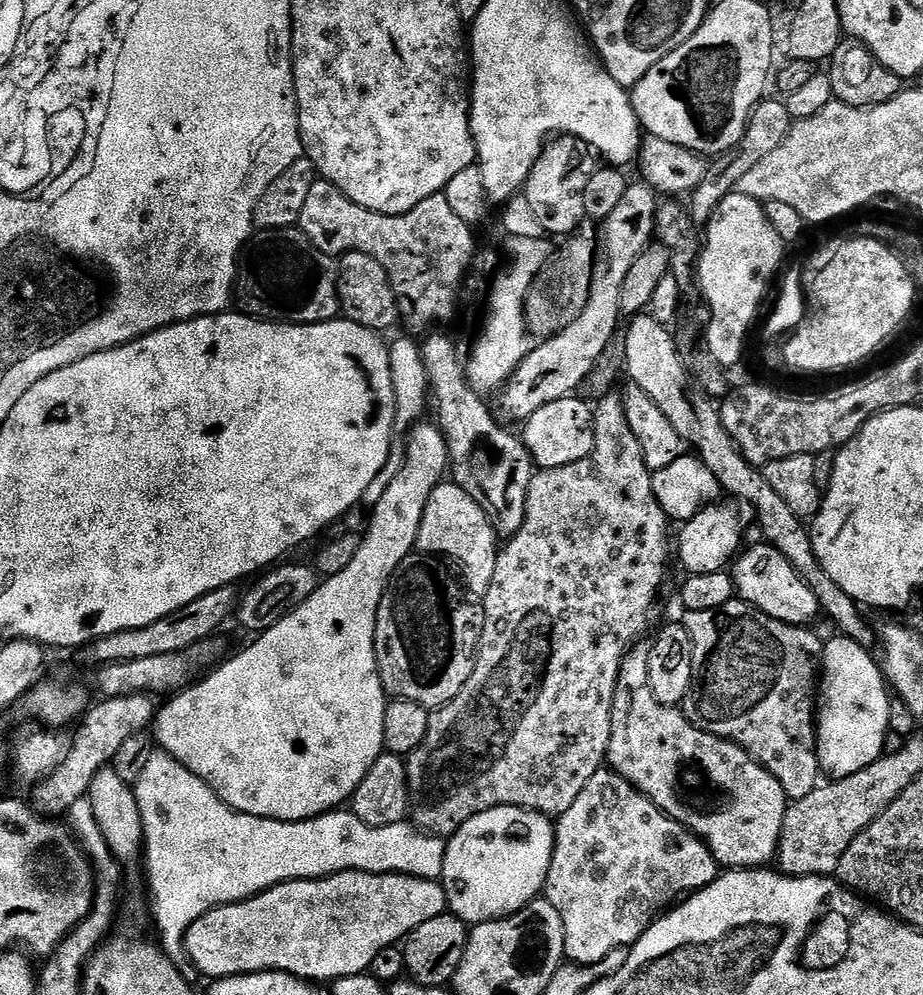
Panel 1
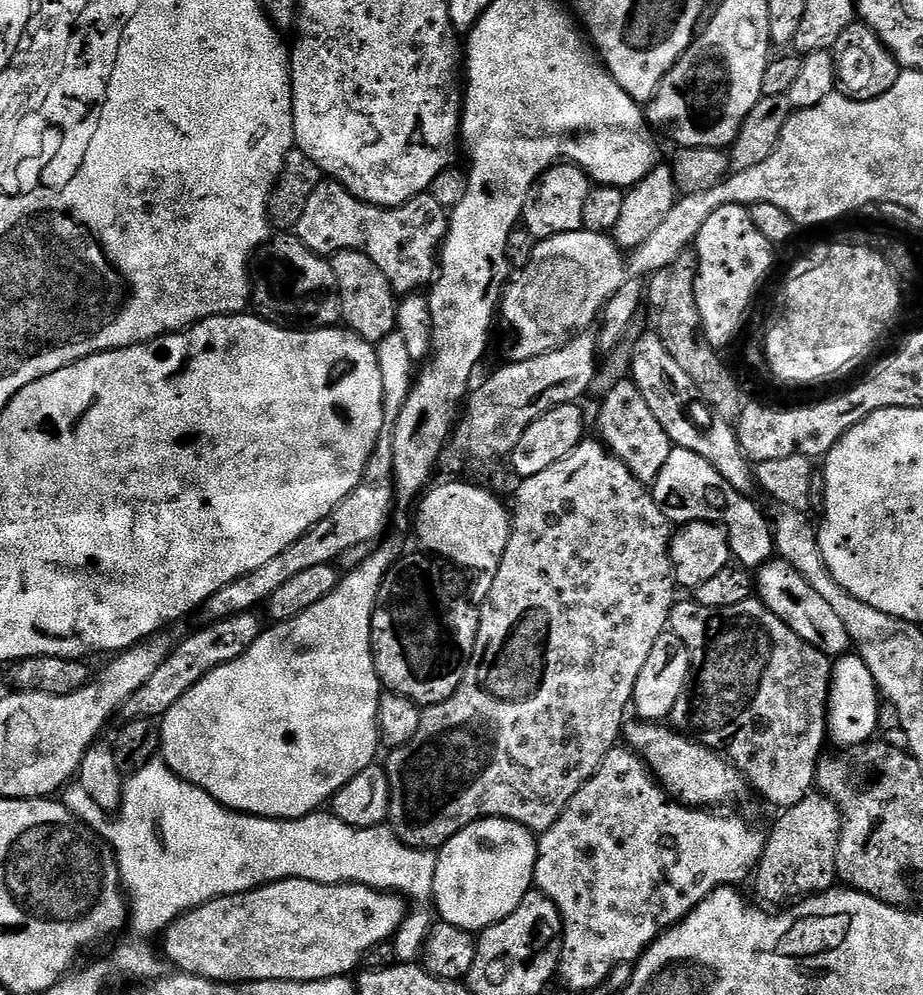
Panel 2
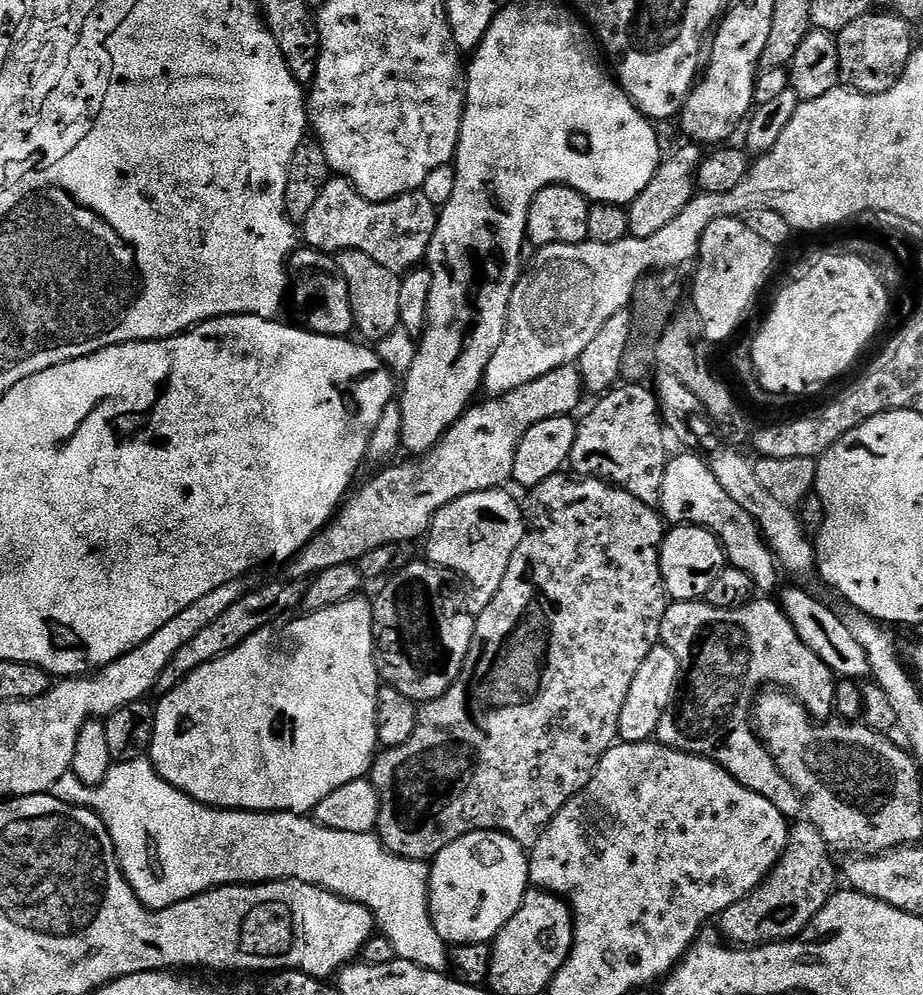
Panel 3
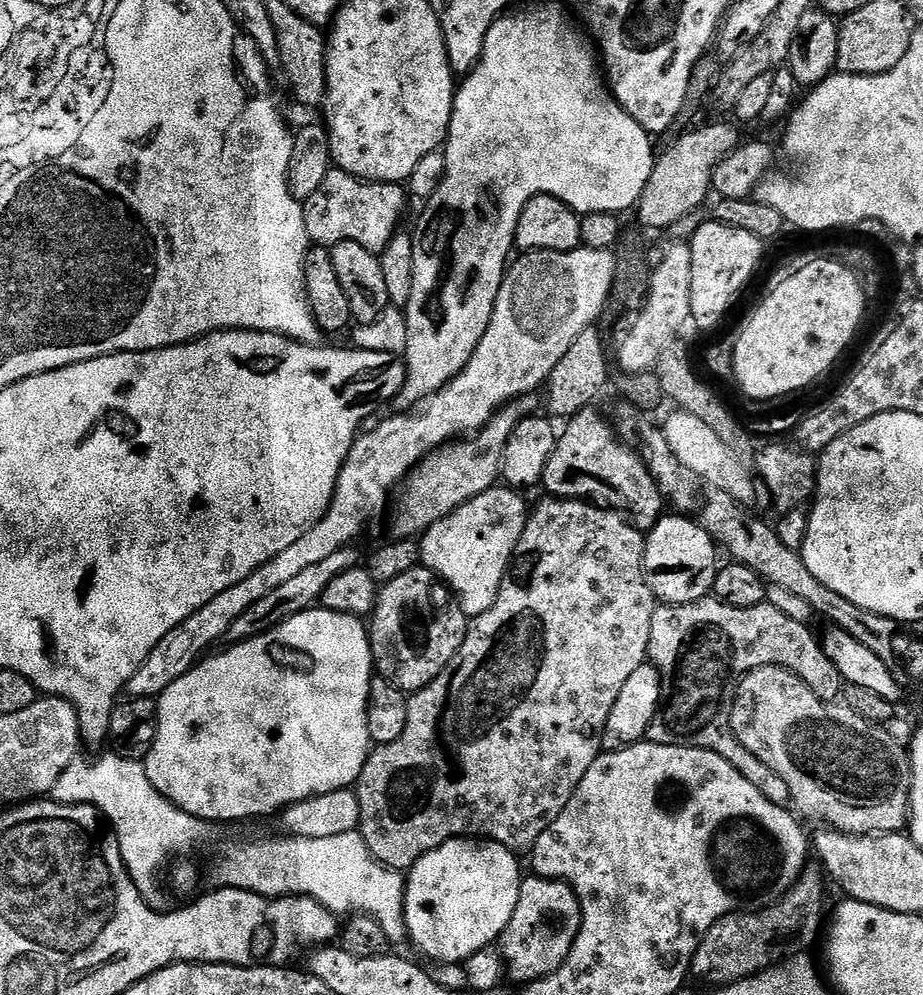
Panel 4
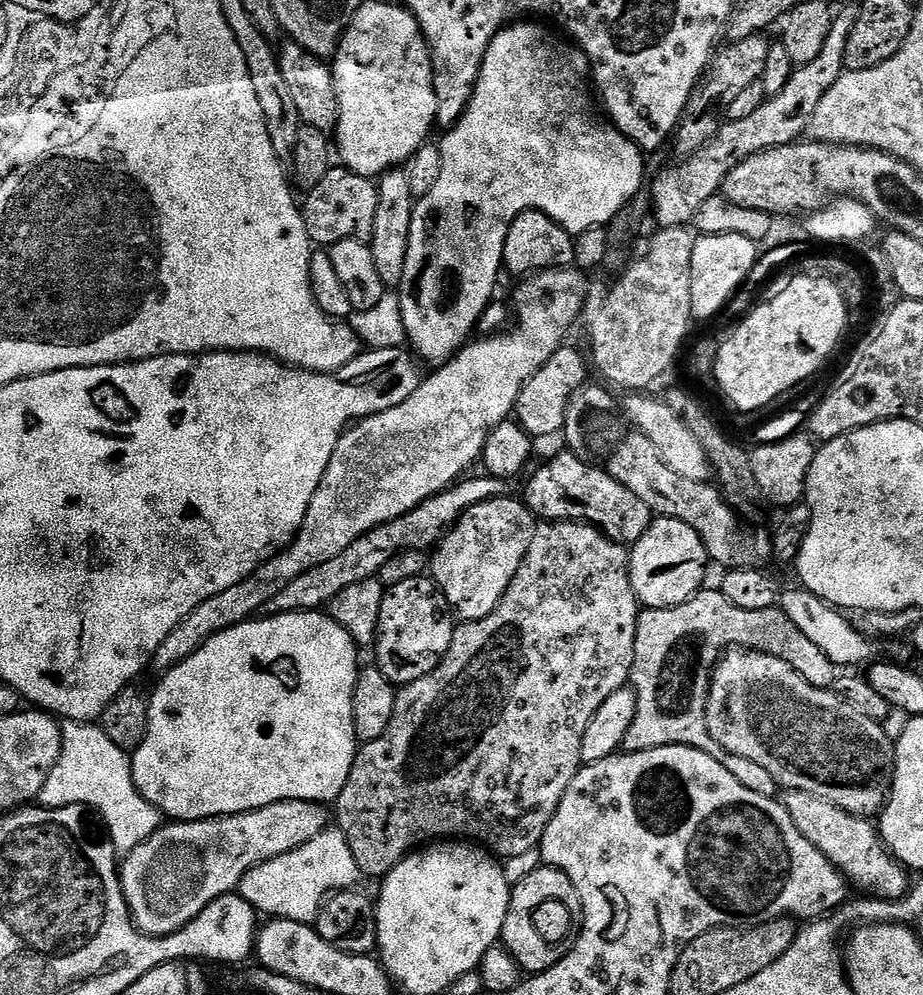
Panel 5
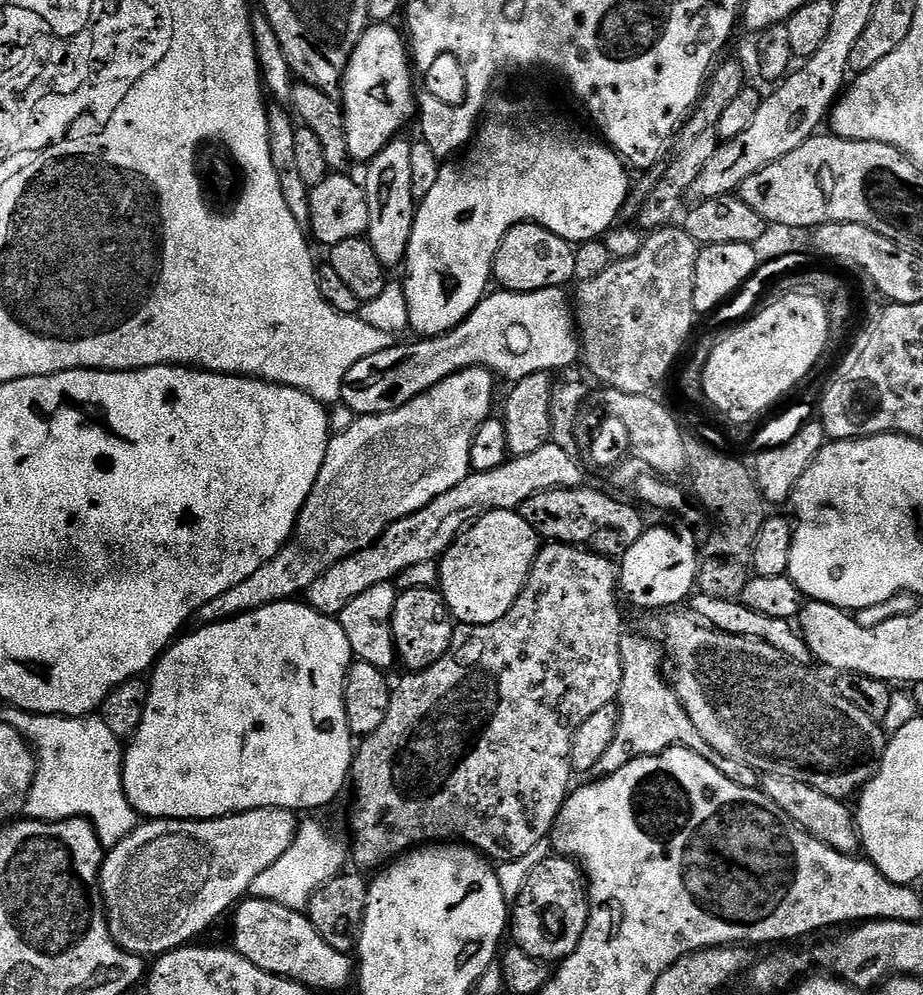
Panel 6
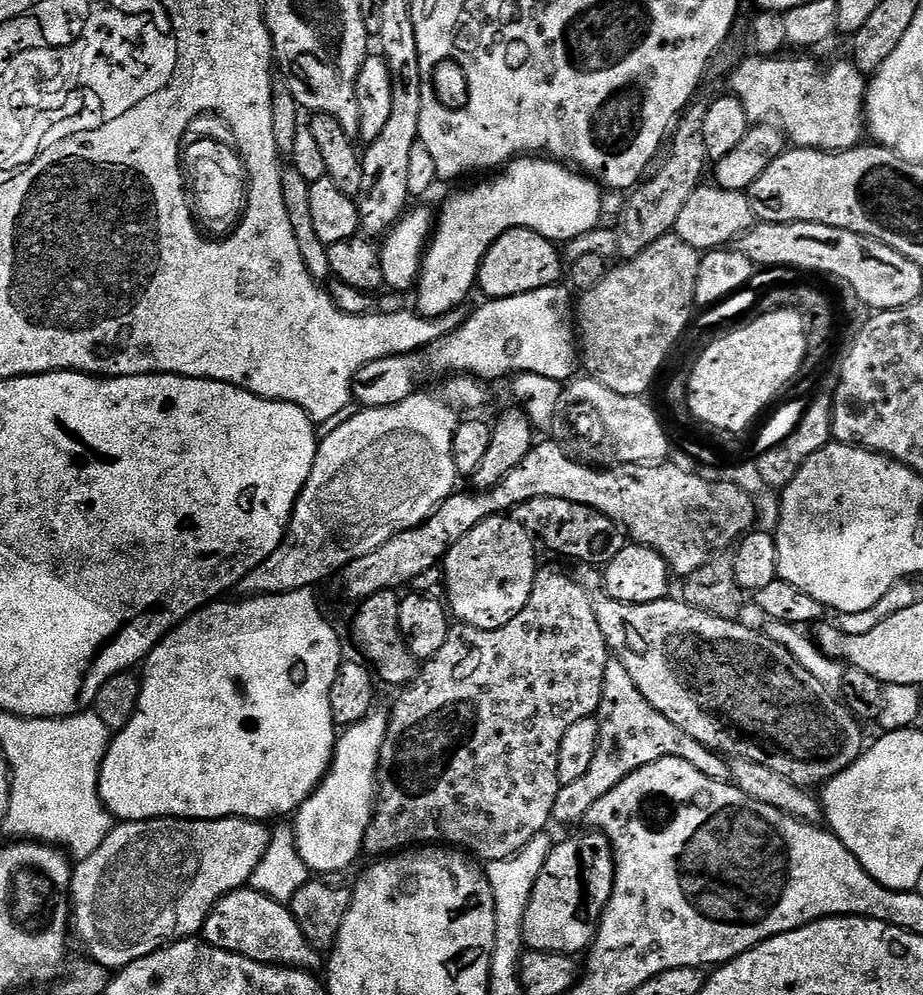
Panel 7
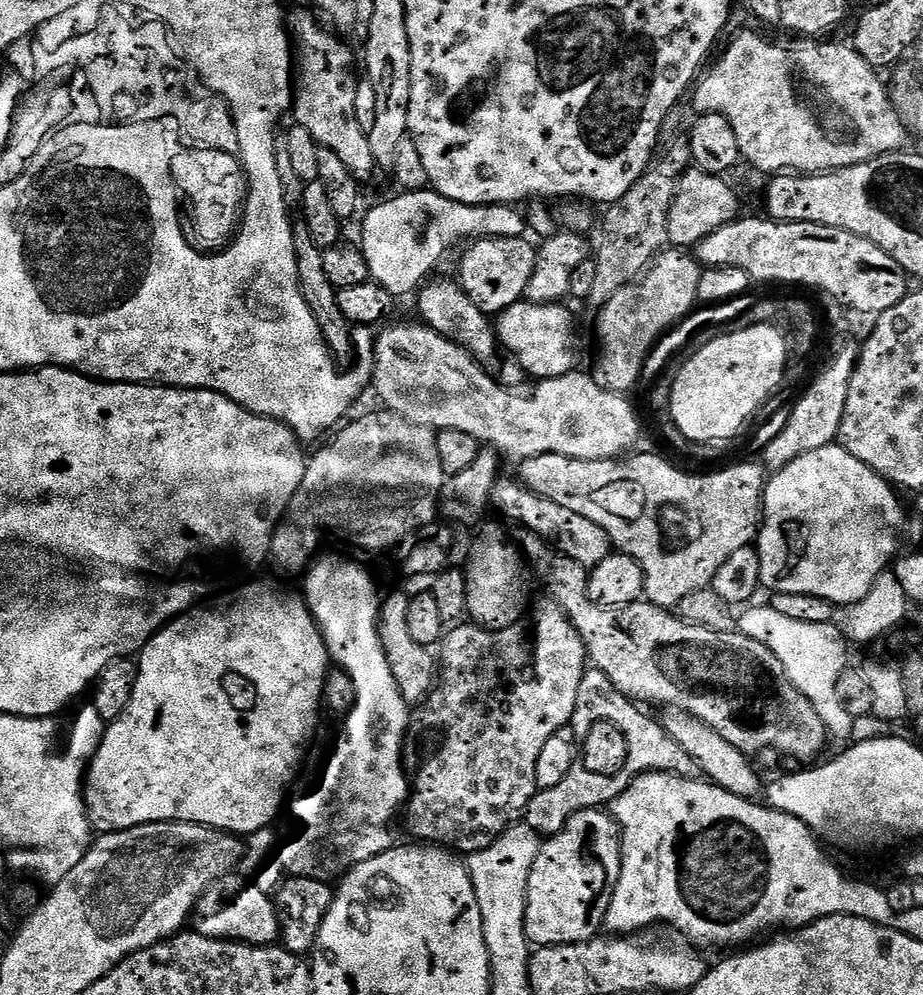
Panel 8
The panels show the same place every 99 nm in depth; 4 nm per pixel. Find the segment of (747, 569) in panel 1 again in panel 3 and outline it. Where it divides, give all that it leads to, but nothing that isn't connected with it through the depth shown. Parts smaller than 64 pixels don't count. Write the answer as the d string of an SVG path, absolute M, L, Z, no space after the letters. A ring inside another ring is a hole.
M785 588L779 593L778 603L787 614L788 621L794 626L798 638L802 638L802 642L806 642L806 646L810 646L810 650L814 650L814 654L818 654L822 658L822 662L826 662L828 669L835 672L837 677L867 677L870 671L866 650L862 650L862 646L858 646L854 634L850 634L850 630L846 630L840 612L836 610L831 612L818 597L811 596L804 588L788 588L785 592L784 590Z

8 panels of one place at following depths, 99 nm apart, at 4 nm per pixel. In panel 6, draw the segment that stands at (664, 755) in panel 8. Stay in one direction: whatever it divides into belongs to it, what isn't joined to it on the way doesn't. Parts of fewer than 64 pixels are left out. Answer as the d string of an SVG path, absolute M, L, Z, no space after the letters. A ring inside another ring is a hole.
M625 635L620 641L622 646L622 682L620 683L620 695L618 697L618 715L620 721L614 734L614 742L602 754L598 761L595 775L597 777L612 776L622 766L629 764L631 760L637 760L643 756L656 756L659 752L666 751L667 748L689 748L698 753L702 758L706 758L730 782L738 782L738 786L747 788L757 787L758 773L749 764L738 762L734 758L726 758L718 754L694 730L694 722L690 722L690 714L682 706L682 702L676 696L676 689L660 673L660 660L662 664L662 648L655 639L647 640L644 636Z

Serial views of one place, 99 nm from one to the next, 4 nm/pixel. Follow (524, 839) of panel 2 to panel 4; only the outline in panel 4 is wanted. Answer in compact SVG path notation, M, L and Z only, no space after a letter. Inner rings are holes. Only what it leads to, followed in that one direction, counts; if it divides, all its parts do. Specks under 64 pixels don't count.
M483 838L448 840L442 846L422 854L418 858L418 862L413 864L407 873L404 885L404 924L408 927L408 940L410 944L413 944L428 960L437 960L440 964L456 964L456 966L463 965L464 961L468 960L478 950L495 945L499 941L501 934L506 930L506 926L518 906L522 875L520 876L520 864L516 860L519 860L517 853L511 852L506 846L495 844L493 840Z

